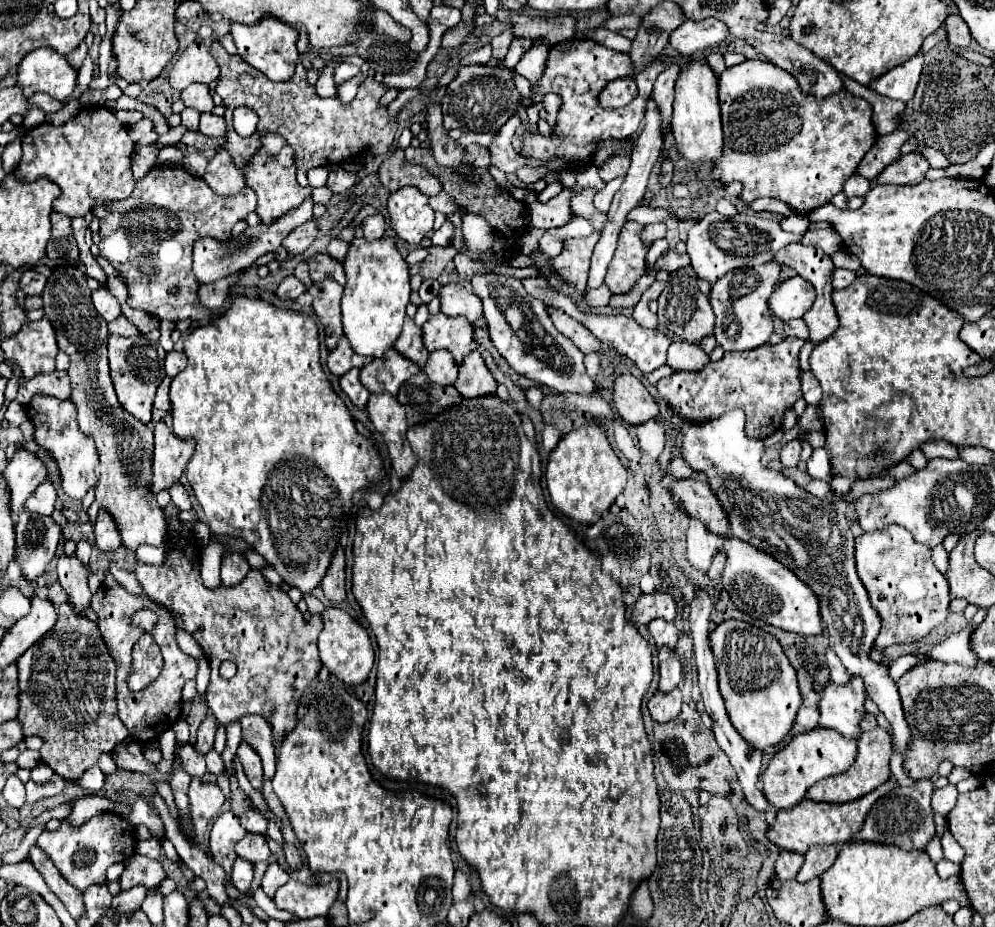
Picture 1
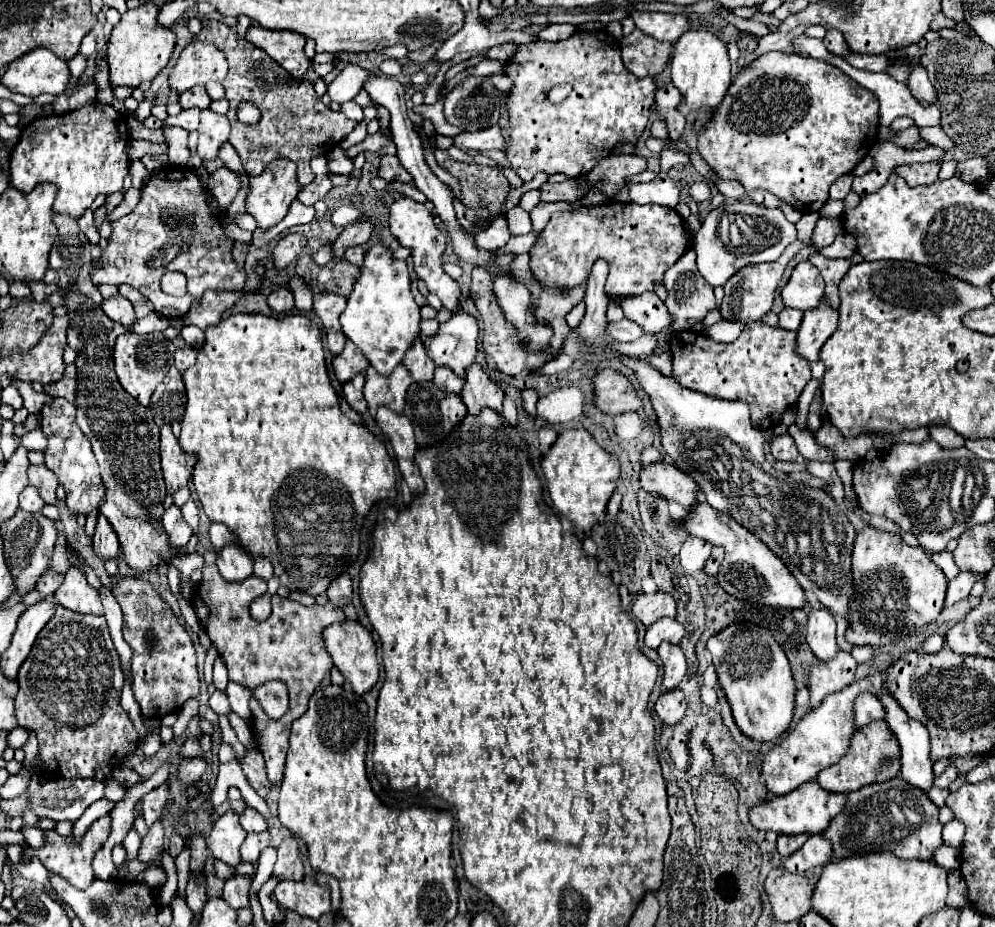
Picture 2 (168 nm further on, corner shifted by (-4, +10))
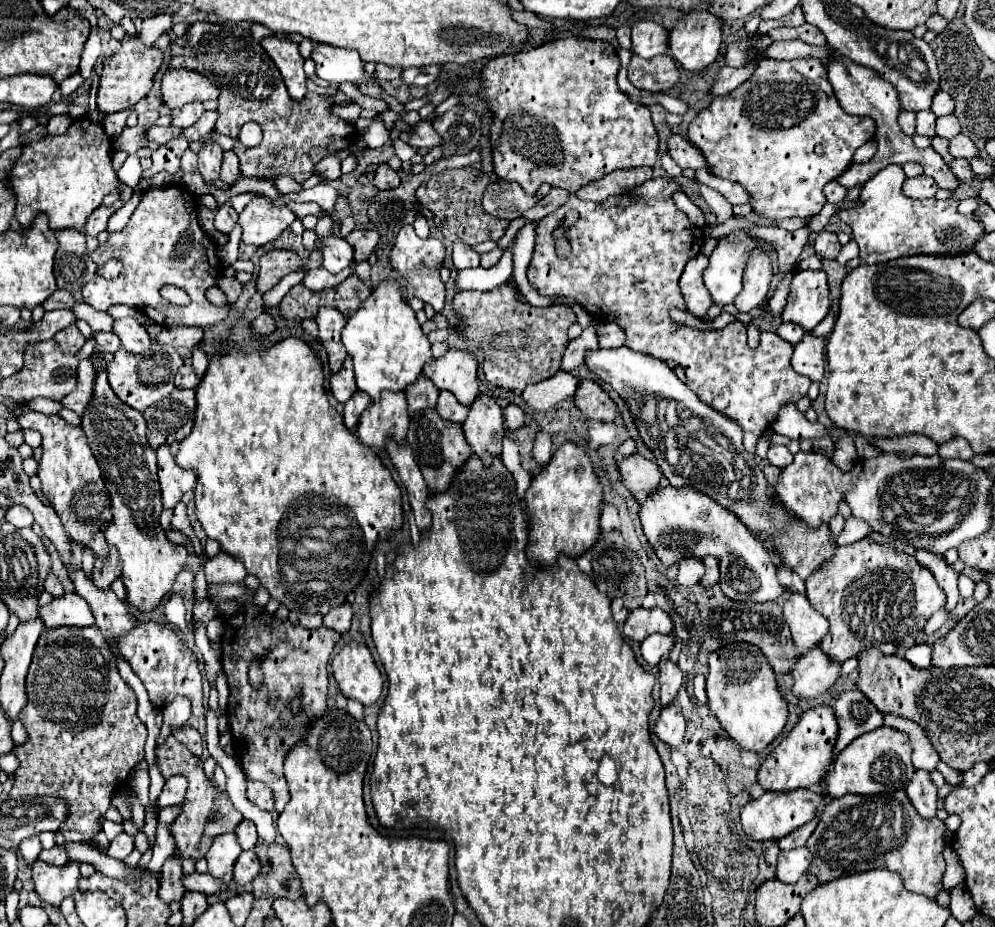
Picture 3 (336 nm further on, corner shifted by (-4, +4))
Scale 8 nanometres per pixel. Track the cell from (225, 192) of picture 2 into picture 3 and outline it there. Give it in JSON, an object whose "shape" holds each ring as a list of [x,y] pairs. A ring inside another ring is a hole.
{"shape":[[[223,203],[215,213],[215,229],[219,233],[231,233],[235,225],[237,225],[237,211],[231,207],[231,203]]]}

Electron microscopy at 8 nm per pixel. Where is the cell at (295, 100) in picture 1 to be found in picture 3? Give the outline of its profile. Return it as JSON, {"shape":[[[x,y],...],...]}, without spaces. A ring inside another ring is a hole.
{"shape":[[[205,21],[193,23],[183,37],[173,39],[171,59],[169,59],[167,69],[187,69],[187,71],[191,69],[191,71],[197,71],[197,73],[205,75],[207,79],[215,81],[215,85],[219,87],[219,99],[217,99],[219,119],[215,123],[215,131],[235,139],[233,151],[239,157],[239,167],[245,177],[273,179],[273,177],[289,175],[297,183],[303,183],[305,179],[309,179],[311,169],[317,163],[317,159],[321,159],[327,153],[346,149],[351,144],[355,129],[351,123],[337,121],[337,115],[329,113],[329,95],[317,95],[317,93],[309,91],[303,101],[293,101],[283,85],[281,73],[275,69],[271,57],[261,47],[261,43],[257,43],[251,37],[251,31],[245,27],[215,25],[215,23],[205,23]],[[249,121],[259,123],[263,129],[263,141],[257,147],[245,147],[237,139],[239,129]]]}

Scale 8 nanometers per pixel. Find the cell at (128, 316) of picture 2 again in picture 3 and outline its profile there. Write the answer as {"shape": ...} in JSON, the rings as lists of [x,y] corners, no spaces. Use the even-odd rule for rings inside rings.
{"shape":[[[125,317],[125,319],[117,319],[113,323],[113,333],[121,339],[121,345],[135,355],[141,355],[151,343],[151,335],[145,331],[145,327],[133,319],[133,317]]]}

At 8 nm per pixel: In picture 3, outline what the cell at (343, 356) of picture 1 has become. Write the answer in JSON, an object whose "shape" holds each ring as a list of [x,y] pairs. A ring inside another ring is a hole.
{"shape":[[[347,357],[341,373],[331,375],[331,393],[339,403],[347,403],[355,391],[357,391],[357,387],[353,381],[353,363]]]}

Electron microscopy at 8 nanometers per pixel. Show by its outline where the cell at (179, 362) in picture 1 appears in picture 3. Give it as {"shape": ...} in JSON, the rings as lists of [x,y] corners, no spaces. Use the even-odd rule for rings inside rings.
{"shape":[[[183,365],[177,375],[175,375],[175,387],[181,387],[181,389],[195,389],[199,383],[195,371],[191,365]]]}

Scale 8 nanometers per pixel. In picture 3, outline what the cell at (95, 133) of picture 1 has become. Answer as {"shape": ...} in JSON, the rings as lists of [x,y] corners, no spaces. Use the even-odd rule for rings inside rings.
{"shape":[[[75,119],[71,127],[57,137],[43,137],[41,141],[23,145],[21,157],[15,161],[9,183],[17,199],[15,217],[19,219],[23,229],[29,229],[39,213],[45,213],[49,219],[49,227],[53,231],[57,229],[77,229],[85,231],[87,217],[103,203],[103,197],[119,189],[117,175],[111,167],[111,137],[105,135],[105,129],[101,125],[95,125],[87,119]]]}

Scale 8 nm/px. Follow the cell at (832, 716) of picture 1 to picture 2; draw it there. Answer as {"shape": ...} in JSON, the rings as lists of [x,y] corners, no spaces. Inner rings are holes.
{"shape":[[[839,651],[839,655],[833,661],[815,663],[809,675],[809,691],[813,707],[819,707],[827,695],[837,693],[847,685],[851,685],[855,681],[857,665],[859,663],[849,653],[843,651]]]}

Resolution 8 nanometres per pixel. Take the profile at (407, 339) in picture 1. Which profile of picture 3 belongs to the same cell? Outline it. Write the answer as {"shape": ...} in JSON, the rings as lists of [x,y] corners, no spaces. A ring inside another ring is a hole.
{"shape":[[[421,375],[421,381],[417,381],[417,385],[409,385],[409,389],[405,391],[405,397],[409,405],[409,415],[415,415],[417,411],[435,409],[439,389],[425,375]]]}

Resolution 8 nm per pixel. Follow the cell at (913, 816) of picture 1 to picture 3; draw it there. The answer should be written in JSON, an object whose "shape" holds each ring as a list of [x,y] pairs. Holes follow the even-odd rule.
{"shape":[[[905,791],[831,799],[821,811],[817,829],[805,843],[813,855],[809,873],[815,875],[819,883],[829,883],[845,875],[881,867],[899,873],[905,889],[935,899],[937,893],[943,891],[941,881],[945,875],[943,833],[943,821],[921,821],[921,817],[913,813],[913,805],[909,805]]]}

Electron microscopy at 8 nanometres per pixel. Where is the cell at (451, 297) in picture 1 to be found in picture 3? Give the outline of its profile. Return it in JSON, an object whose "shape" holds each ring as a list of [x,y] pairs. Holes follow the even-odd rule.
{"shape":[[[405,225],[399,235],[397,241],[389,253],[389,263],[395,271],[399,271],[399,275],[405,279],[405,293],[407,297],[417,297],[423,303],[429,303],[437,313],[443,309],[445,305],[445,285],[439,279],[439,269],[443,265],[443,257],[445,257],[445,247],[443,241],[439,239],[419,239],[415,229],[411,225]]]}

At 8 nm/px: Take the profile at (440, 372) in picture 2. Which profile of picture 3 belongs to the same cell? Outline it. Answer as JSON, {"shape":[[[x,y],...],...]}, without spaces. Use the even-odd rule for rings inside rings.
{"shape":[[[439,393],[439,401],[437,401],[437,413],[441,415],[441,419],[445,421],[453,421],[463,425],[469,409],[465,409],[451,393]]]}

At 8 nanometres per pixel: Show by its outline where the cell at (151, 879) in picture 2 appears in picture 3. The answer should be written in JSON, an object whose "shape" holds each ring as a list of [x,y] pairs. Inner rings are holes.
{"shape":[[[169,857],[163,865],[163,877],[161,877],[161,889],[159,889],[159,897],[165,903],[179,903],[183,899],[183,895],[187,893],[187,889],[181,883],[181,863],[173,861],[173,857]]]}

